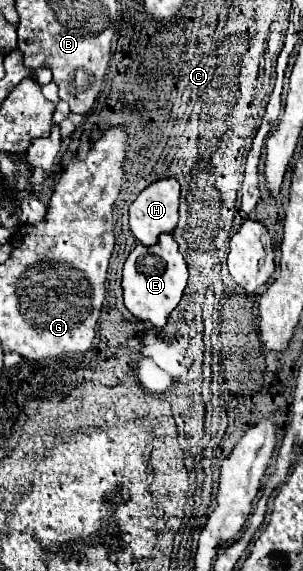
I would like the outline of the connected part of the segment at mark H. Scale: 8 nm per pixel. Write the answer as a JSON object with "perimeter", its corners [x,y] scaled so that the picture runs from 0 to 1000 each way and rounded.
{"perimeter":[[[574,312],[482,326],[429,357],[429,403],[475,431],[515,427],[535,406],[568,406],[587,392],[594,322]]]}

